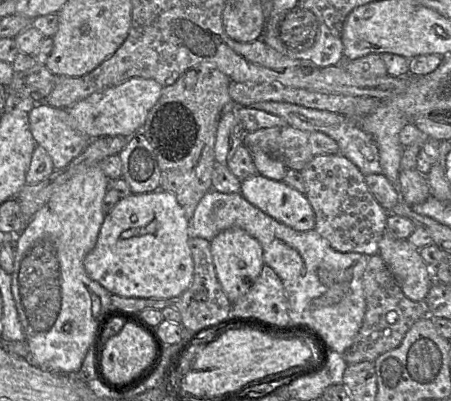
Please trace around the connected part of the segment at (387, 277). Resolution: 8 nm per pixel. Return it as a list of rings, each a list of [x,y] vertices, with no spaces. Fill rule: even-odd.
[[[378,253],[371,255],[365,268],[363,288],[366,312],[353,344],[343,354],[347,365],[363,361],[374,362],[381,354],[397,348],[416,321],[429,316],[425,300],[413,301],[409,299]]]

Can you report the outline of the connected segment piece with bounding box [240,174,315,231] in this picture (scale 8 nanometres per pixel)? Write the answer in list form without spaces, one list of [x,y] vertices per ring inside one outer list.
[[[257,174],[241,181],[242,196],[267,215],[297,231],[314,229],[315,214],[310,202],[283,180]]]

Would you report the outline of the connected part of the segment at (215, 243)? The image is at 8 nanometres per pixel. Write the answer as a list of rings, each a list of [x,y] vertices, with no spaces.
[[[229,228],[210,241],[210,250],[217,278],[233,304],[244,296],[259,277],[264,266],[263,249],[257,239],[240,228]]]

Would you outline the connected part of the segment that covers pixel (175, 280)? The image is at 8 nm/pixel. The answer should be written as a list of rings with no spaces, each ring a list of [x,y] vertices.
[[[162,189],[121,198],[106,214],[97,243],[84,258],[87,275],[111,294],[173,298],[192,284],[194,261],[188,241],[190,221],[174,194]]]

